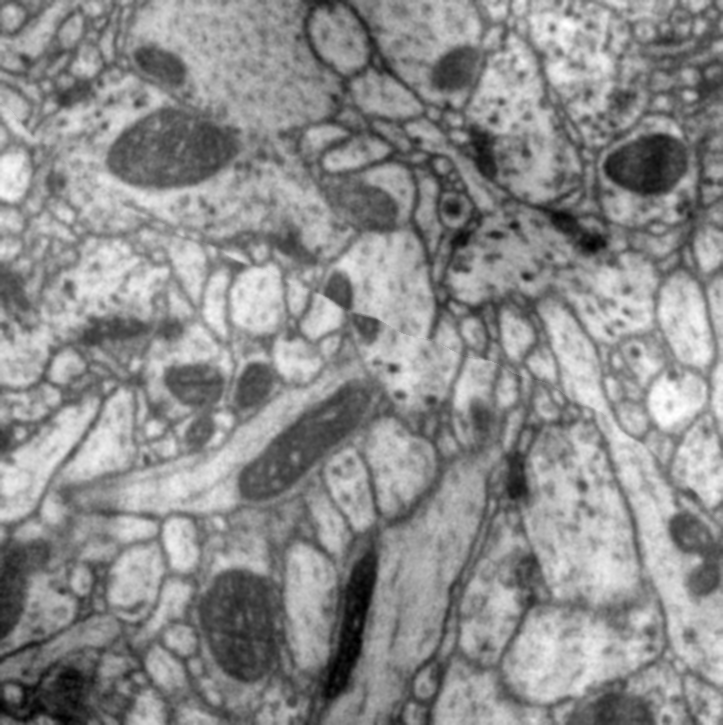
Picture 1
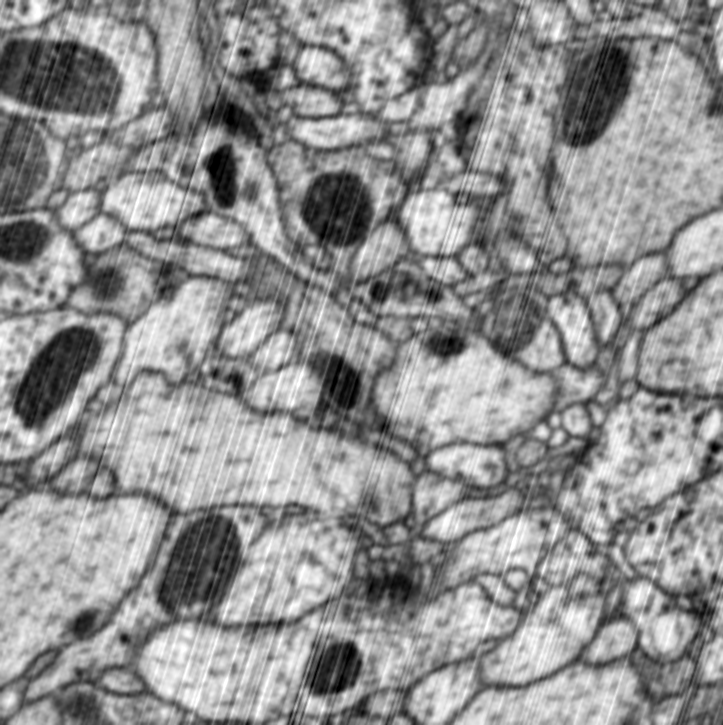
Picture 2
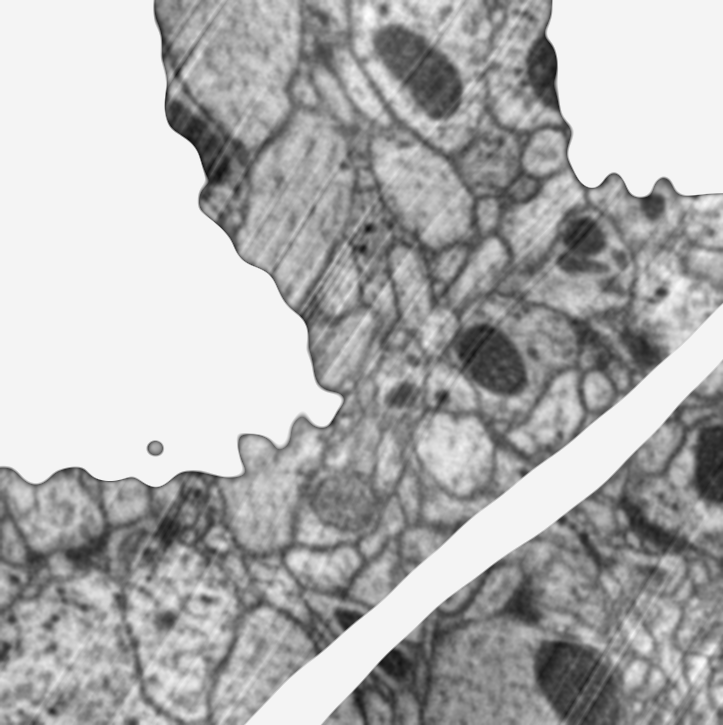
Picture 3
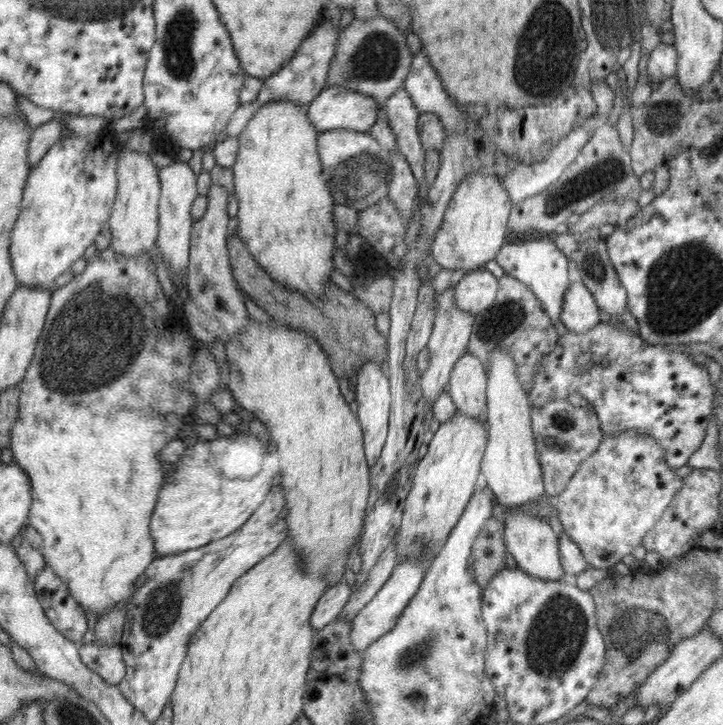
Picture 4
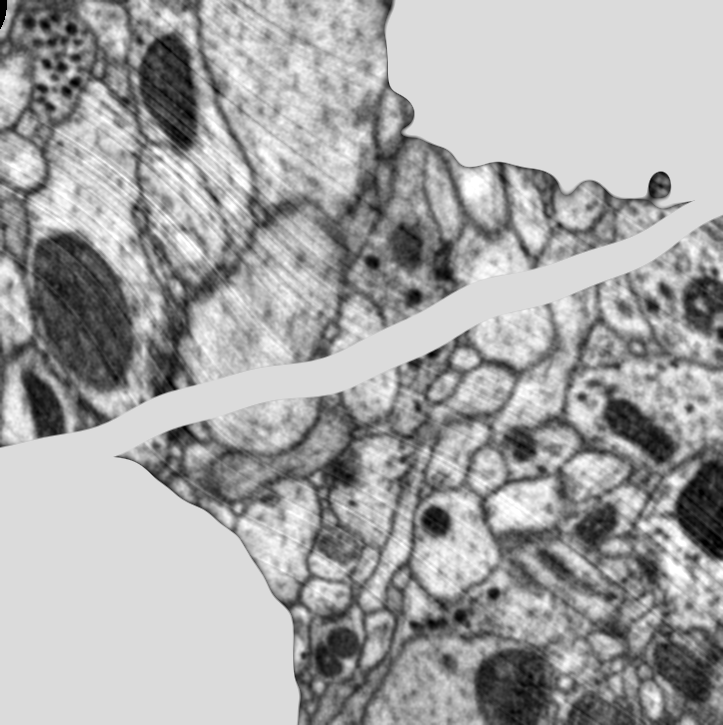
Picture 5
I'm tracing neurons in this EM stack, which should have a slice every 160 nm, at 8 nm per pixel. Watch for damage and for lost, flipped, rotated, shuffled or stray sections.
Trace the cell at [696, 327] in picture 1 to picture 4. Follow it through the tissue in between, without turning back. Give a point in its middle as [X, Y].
[67, 199]

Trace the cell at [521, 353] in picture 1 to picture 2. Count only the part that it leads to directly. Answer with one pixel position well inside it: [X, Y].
[460, 518]

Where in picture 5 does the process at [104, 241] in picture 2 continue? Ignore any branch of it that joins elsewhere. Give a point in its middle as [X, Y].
[580, 198]

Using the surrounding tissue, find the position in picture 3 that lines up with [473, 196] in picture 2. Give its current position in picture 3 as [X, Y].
[479, 484]

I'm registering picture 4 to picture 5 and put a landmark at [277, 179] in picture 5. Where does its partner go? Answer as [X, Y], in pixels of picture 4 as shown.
[289, 543]

